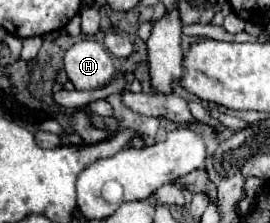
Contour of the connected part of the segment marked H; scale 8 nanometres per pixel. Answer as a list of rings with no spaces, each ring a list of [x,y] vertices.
[[[79,41],[65,53],[65,71],[75,89],[93,91],[111,85],[115,65],[107,49],[93,41]]]

